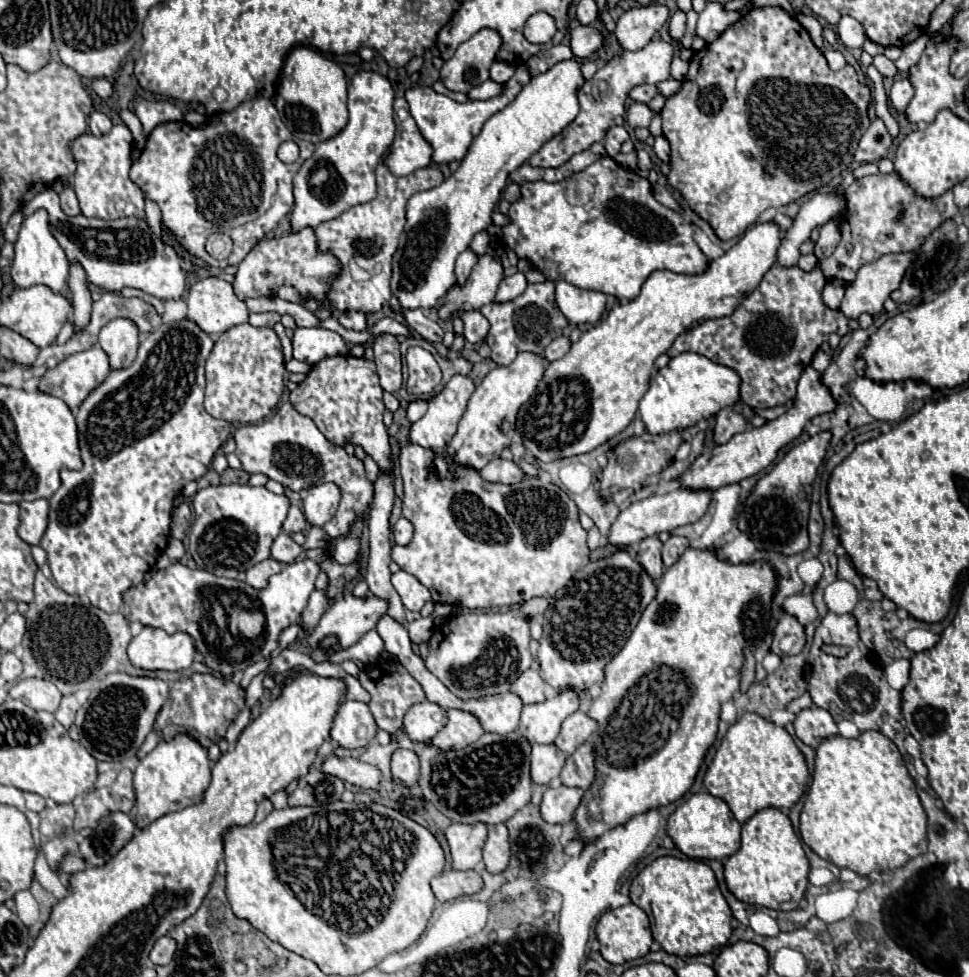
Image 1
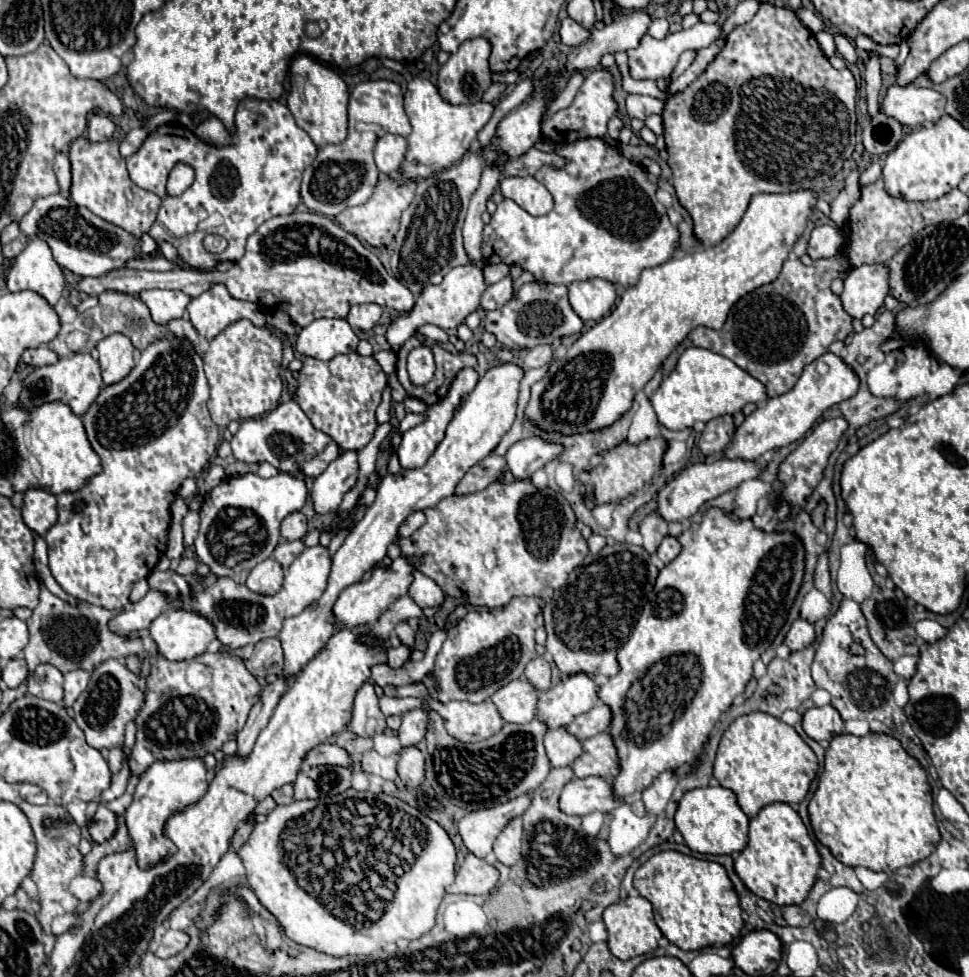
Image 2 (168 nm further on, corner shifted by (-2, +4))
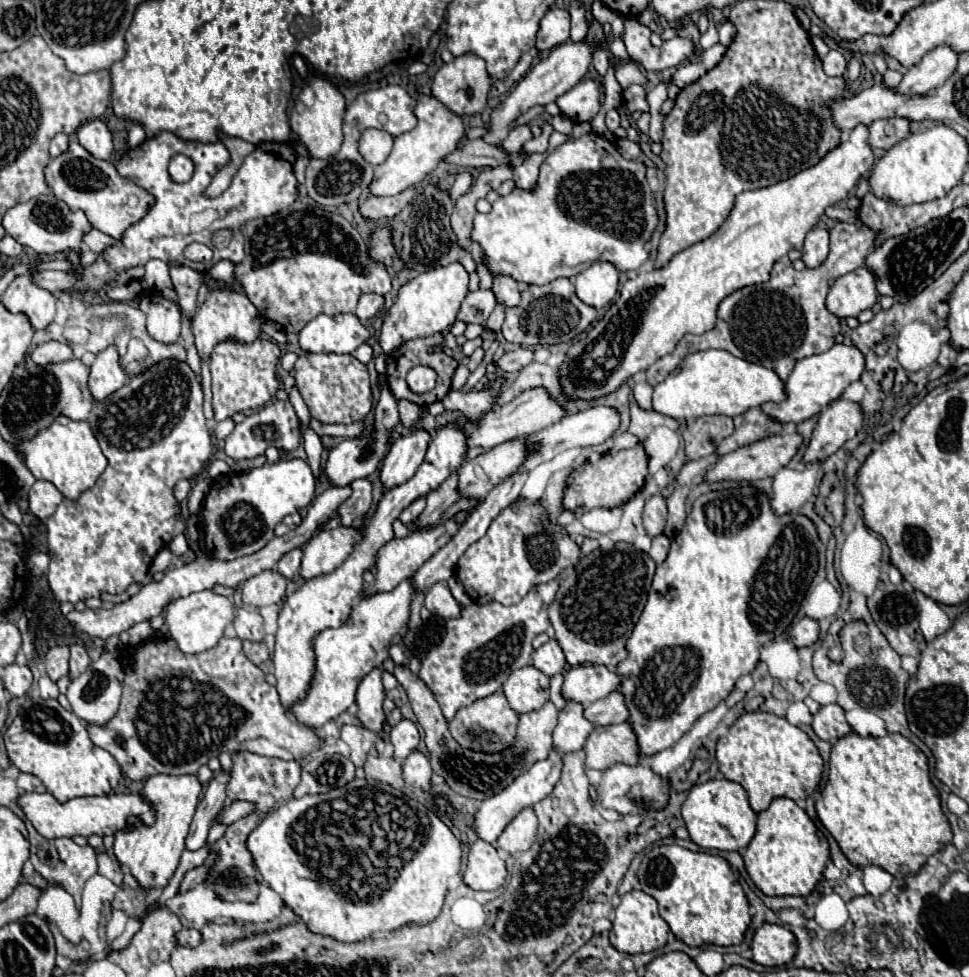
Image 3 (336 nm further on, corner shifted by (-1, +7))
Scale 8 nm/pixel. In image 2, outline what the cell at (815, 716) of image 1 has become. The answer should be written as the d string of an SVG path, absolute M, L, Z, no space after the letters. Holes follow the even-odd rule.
M832 705L812 707L804 713L802 727L814 741L830 741L834 735L844 733L844 721Z

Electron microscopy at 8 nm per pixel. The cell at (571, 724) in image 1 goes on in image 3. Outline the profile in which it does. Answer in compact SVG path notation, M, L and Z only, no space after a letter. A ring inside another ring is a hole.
M619 690L611 692L607 698L601 698L585 708L585 716L597 726L621 724L629 718L629 710L625 706L625 698Z

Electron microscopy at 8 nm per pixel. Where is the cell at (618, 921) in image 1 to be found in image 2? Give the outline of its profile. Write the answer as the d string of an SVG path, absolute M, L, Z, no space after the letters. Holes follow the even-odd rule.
M636 895L636 897L626 897L616 905L610 905L604 911L604 923L608 929L608 947L610 953L622 961L638 957L638 955L646 955L652 953L658 947L658 939L662 937L660 929L654 923L654 913L652 913L652 905L648 899Z

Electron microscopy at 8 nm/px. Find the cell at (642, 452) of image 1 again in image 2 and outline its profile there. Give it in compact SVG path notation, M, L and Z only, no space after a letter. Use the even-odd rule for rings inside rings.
M654 437L654 439L646 439L640 445L632 445L628 441L616 445L614 449L610 449L598 467L594 467L590 471L590 481L594 487L594 497L596 503L610 503L610 501L618 501L624 499L628 495L634 495L636 491L640 491L646 483L652 481L652 477L657 475L662 469L662 457L666 453L666 439L662 437Z

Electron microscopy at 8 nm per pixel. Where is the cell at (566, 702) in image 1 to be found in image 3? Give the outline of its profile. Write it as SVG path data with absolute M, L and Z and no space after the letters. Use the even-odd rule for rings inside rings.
M573 666L565 674L563 696L579 700L581 704L593 704L595 700L605 698L621 686L623 676L607 666Z

